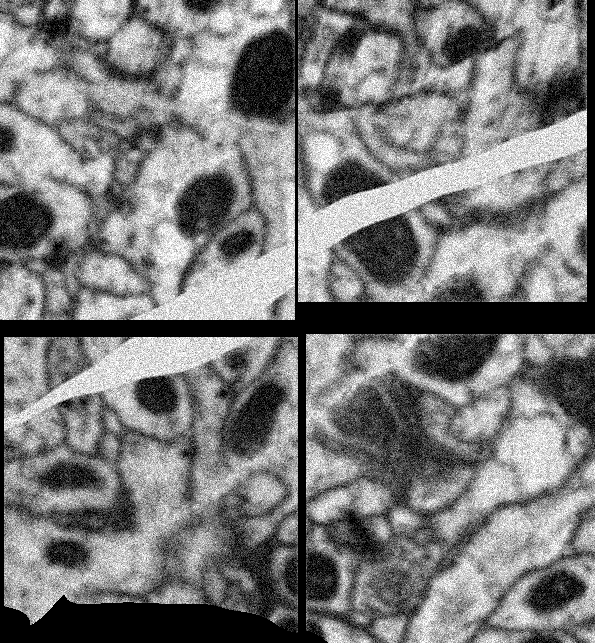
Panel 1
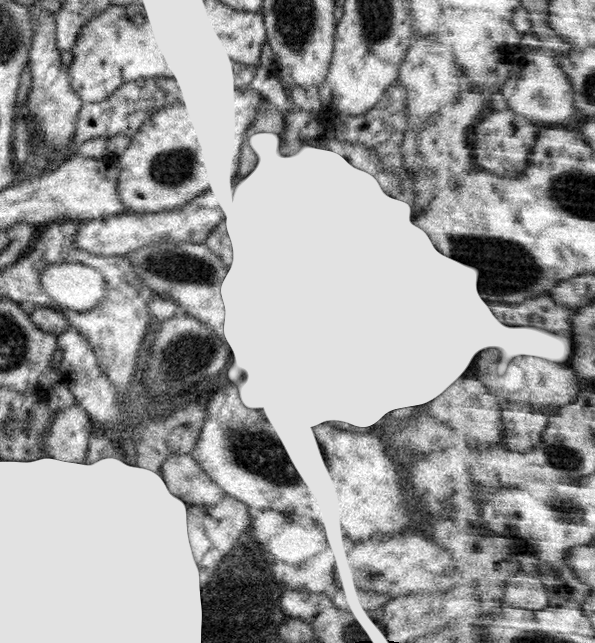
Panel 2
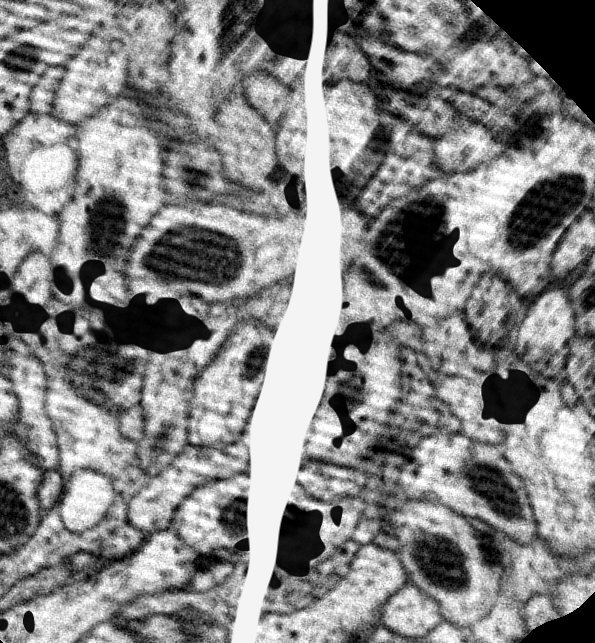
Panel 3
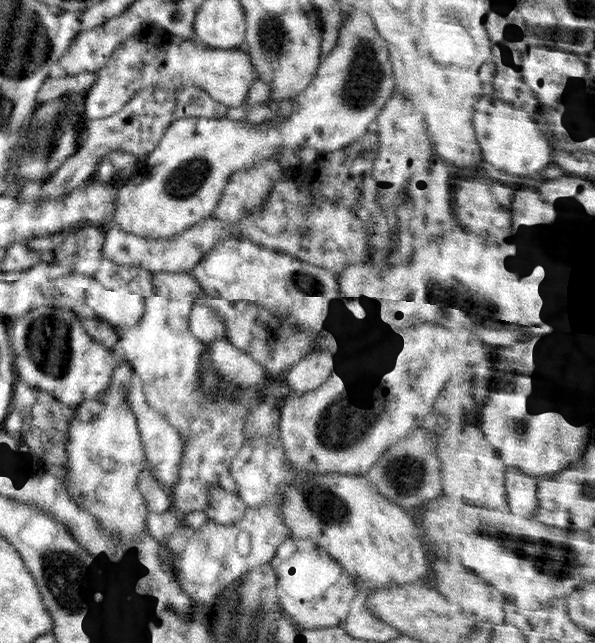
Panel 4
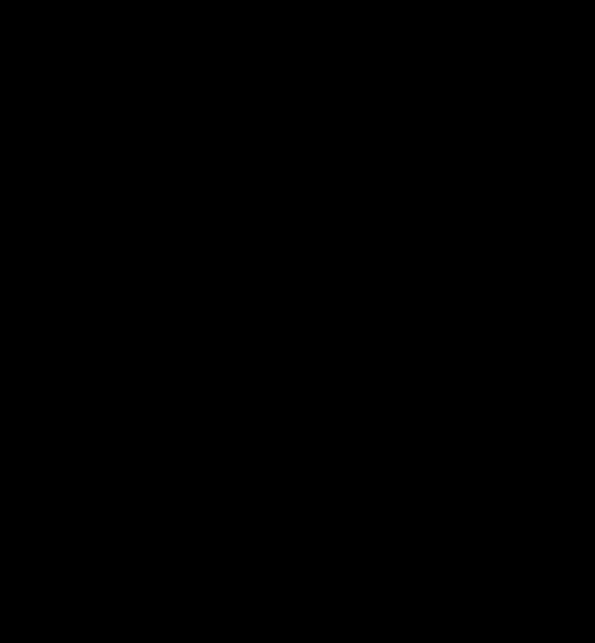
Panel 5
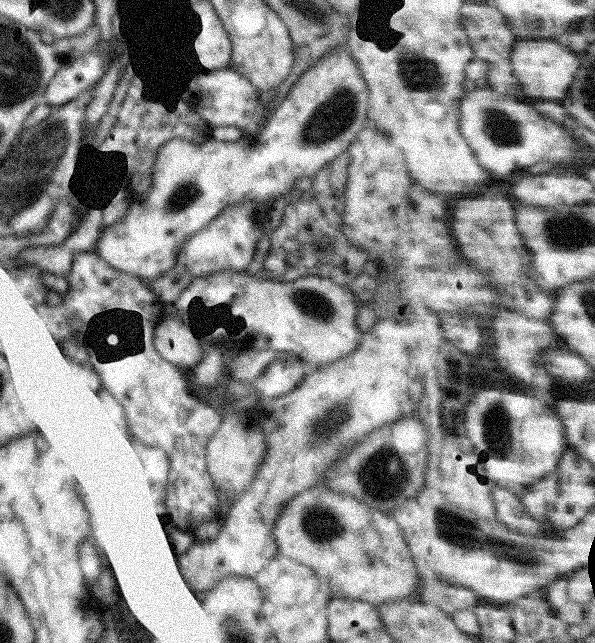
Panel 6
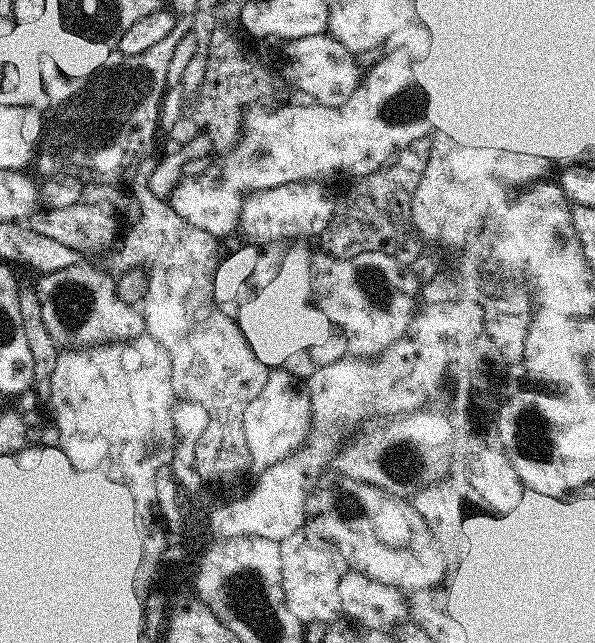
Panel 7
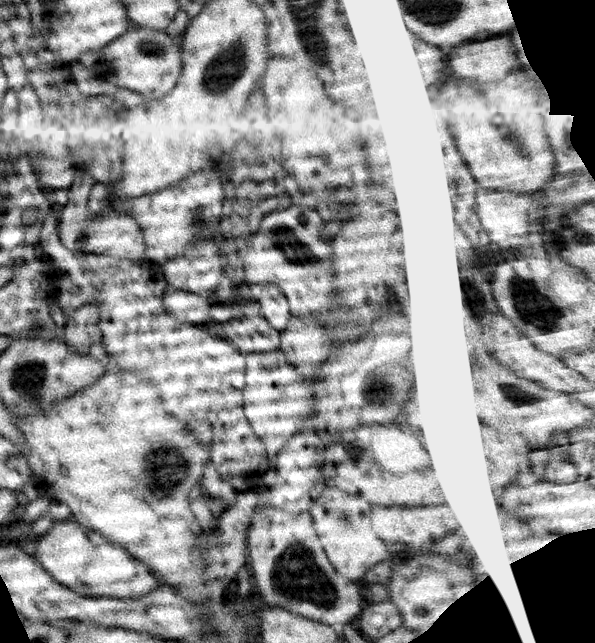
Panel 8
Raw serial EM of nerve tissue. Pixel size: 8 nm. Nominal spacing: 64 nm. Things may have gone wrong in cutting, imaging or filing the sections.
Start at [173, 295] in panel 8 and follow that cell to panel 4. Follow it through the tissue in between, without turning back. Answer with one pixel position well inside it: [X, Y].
[206, 325]

